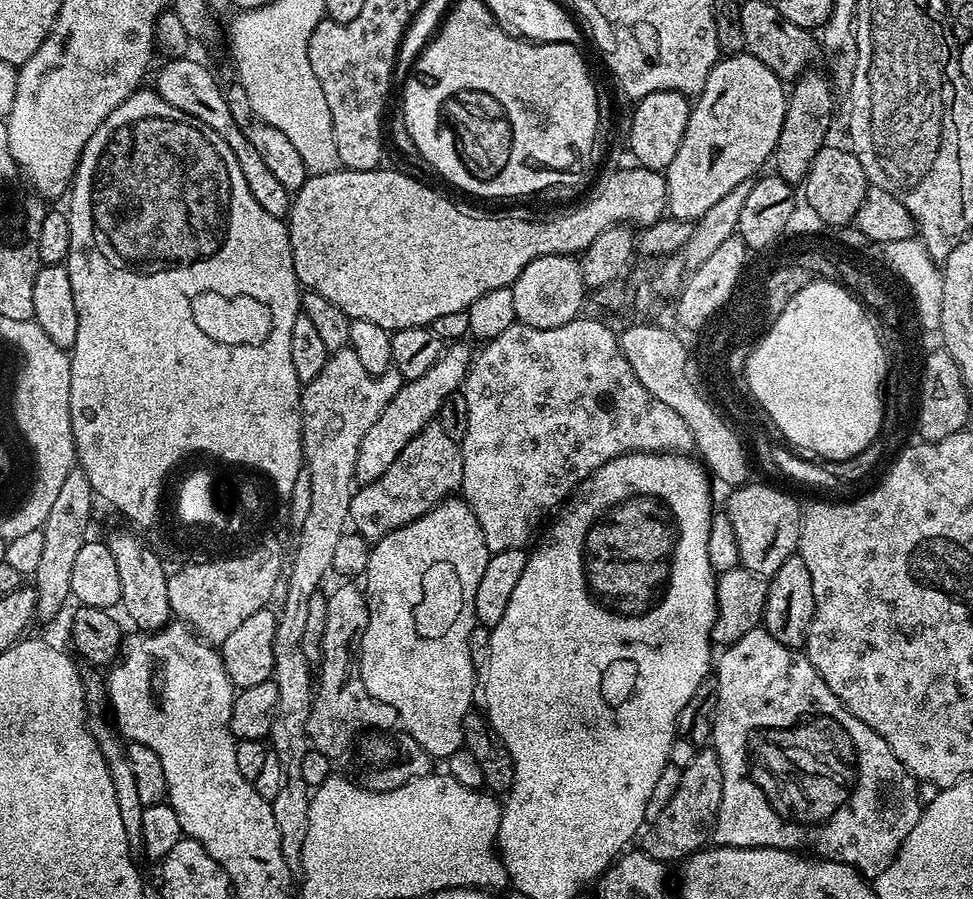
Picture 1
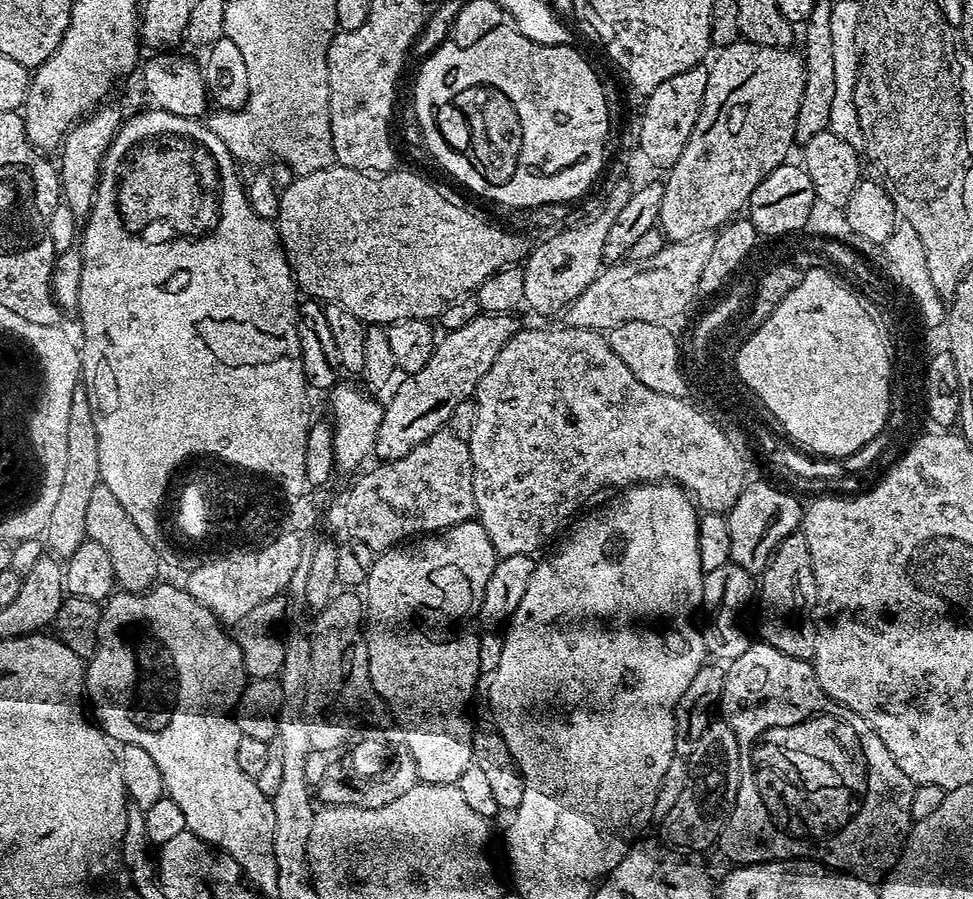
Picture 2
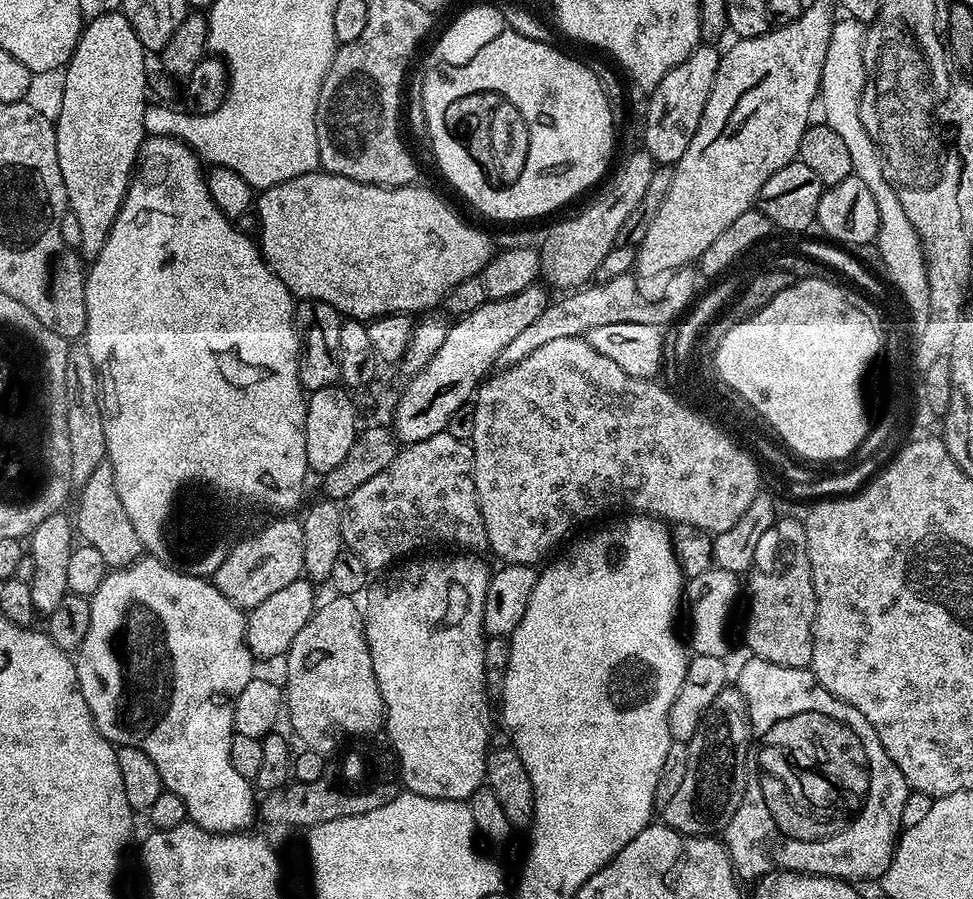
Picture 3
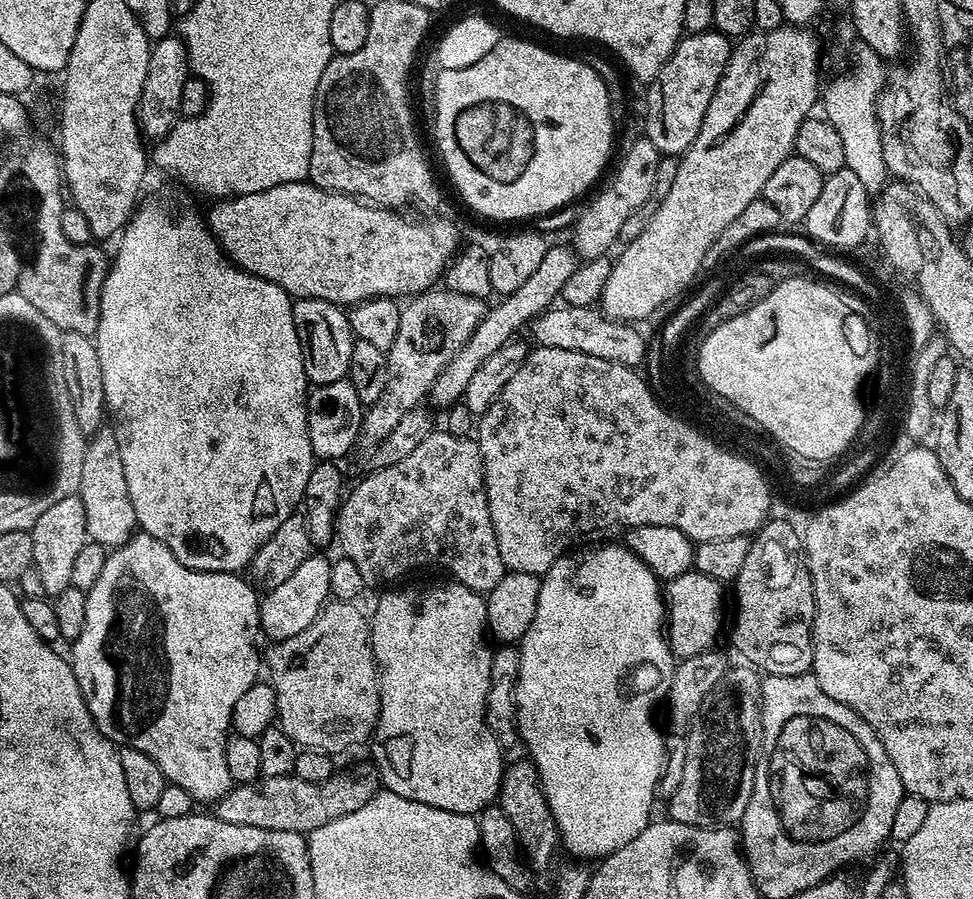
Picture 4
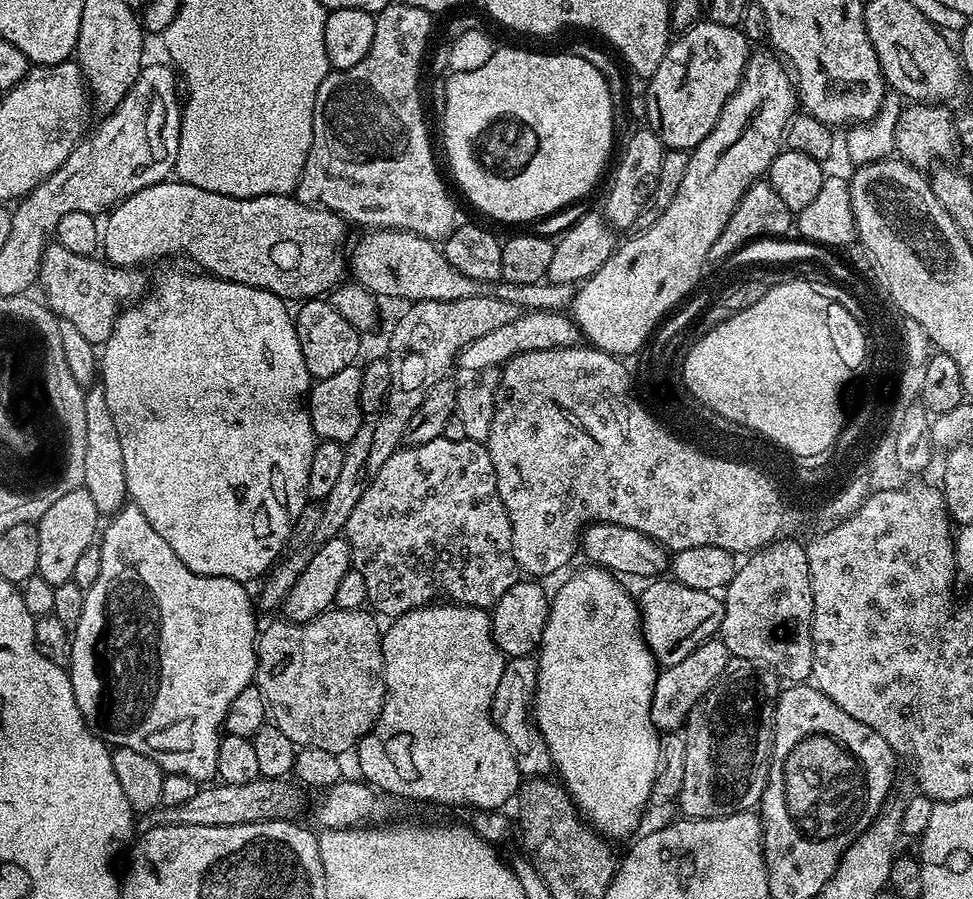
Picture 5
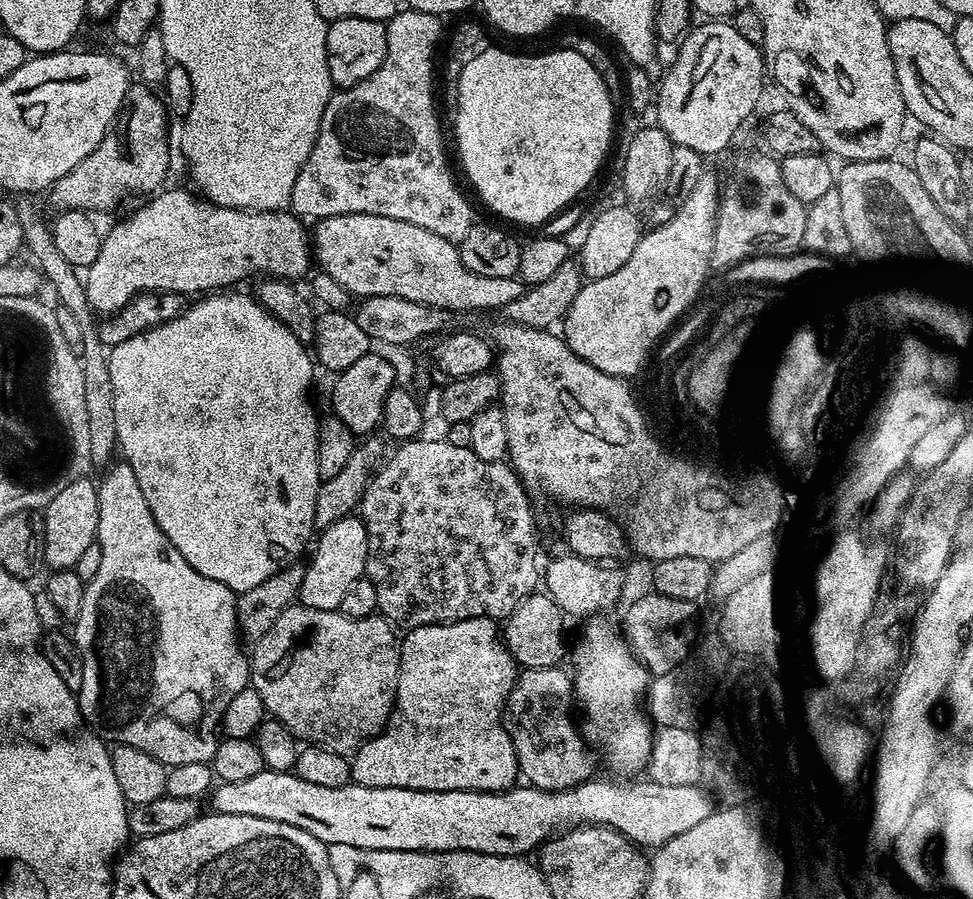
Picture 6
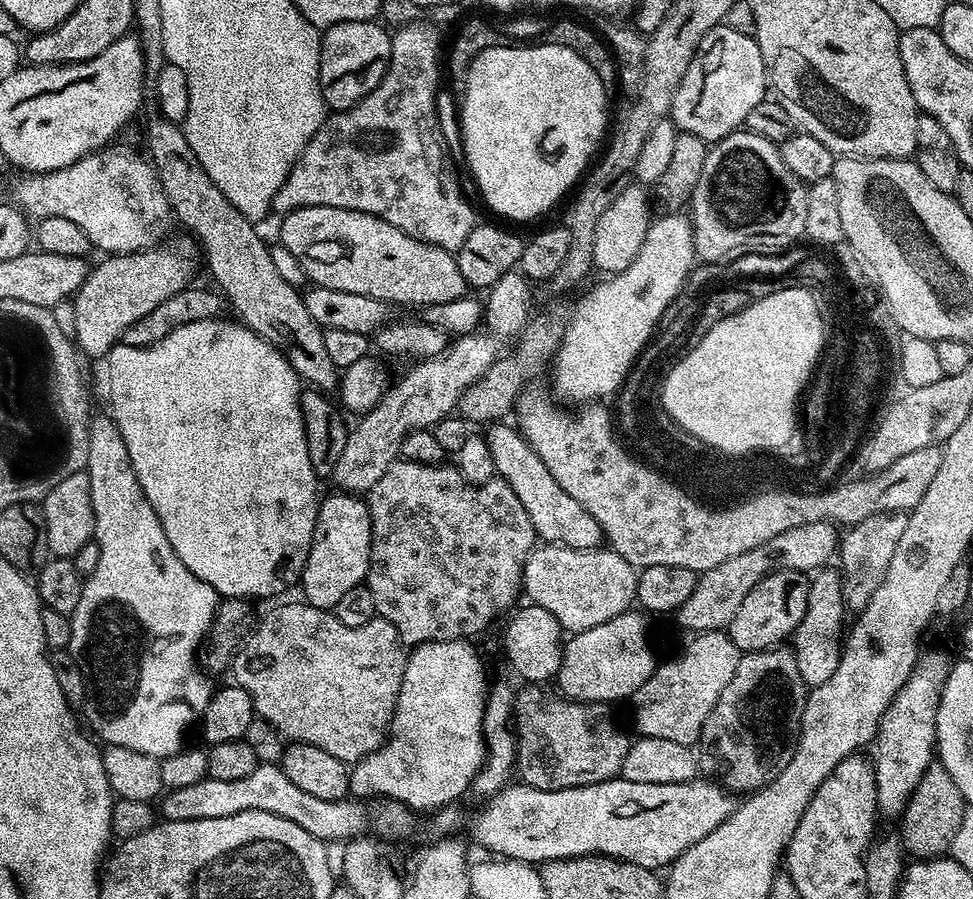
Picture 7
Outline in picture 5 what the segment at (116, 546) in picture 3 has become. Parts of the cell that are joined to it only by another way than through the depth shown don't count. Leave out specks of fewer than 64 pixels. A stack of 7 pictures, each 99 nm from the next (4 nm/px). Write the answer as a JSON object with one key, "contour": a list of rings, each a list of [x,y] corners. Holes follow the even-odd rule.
{"contour":[[[96,382],[84,393],[84,413],[86,414],[86,459],[85,482],[83,488],[90,494],[94,506],[101,517],[111,518],[128,500],[126,486],[126,466],[122,462],[122,438],[114,423],[114,414],[106,403],[103,383]]]}

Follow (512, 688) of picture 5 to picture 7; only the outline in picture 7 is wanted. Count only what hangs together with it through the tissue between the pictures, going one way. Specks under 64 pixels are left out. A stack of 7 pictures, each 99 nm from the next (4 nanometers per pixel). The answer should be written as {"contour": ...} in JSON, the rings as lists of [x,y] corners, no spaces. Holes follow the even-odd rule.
{"contour":[[[524,686],[516,692],[516,710],[514,713],[514,731],[516,734],[516,766],[515,771],[518,773],[519,779],[523,783],[534,786],[538,790],[566,790],[567,788],[577,788],[578,786],[586,786],[587,784],[597,784],[598,782],[606,782],[607,780],[615,780],[620,776],[620,767],[628,753],[630,736],[620,729],[620,724],[616,721],[616,716],[611,712],[607,703],[593,704],[591,702],[581,702],[578,700],[567,699],[555,691],[547,692],[544,686]]]}

